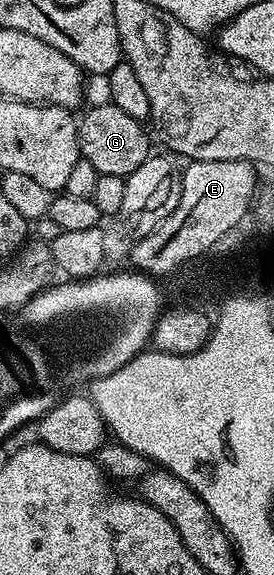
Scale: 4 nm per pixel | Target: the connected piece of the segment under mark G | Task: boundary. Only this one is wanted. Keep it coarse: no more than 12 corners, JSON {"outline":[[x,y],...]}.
{"outline":[[103,102],[78,120],[81,159],[128,177],[151,155],[143,121]]}

